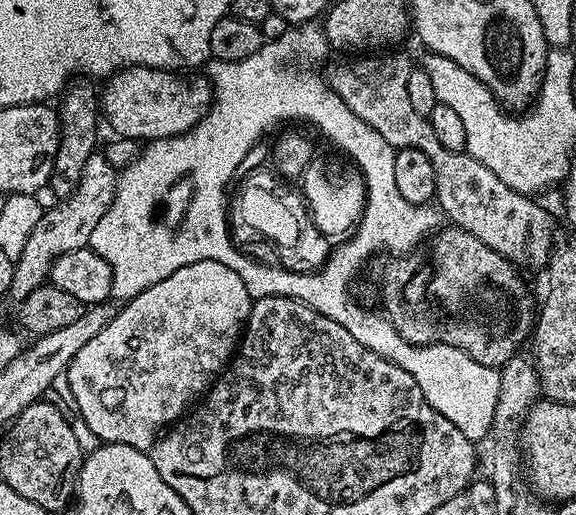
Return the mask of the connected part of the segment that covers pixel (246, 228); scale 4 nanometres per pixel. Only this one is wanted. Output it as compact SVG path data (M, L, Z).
M253 171L243 176L237 192L228 196L230 236L244 255L258 263L288 271L318 271L329 257L330 240L313 224L302 192L270 171Z

